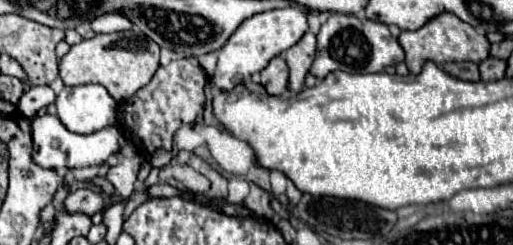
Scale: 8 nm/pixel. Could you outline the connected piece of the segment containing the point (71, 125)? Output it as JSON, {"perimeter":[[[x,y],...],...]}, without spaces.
{"perimeter":[[[101,84],[67,86],[55,100],[57,116],[67,130],[91,134],[115,122],[117,102]]]}

